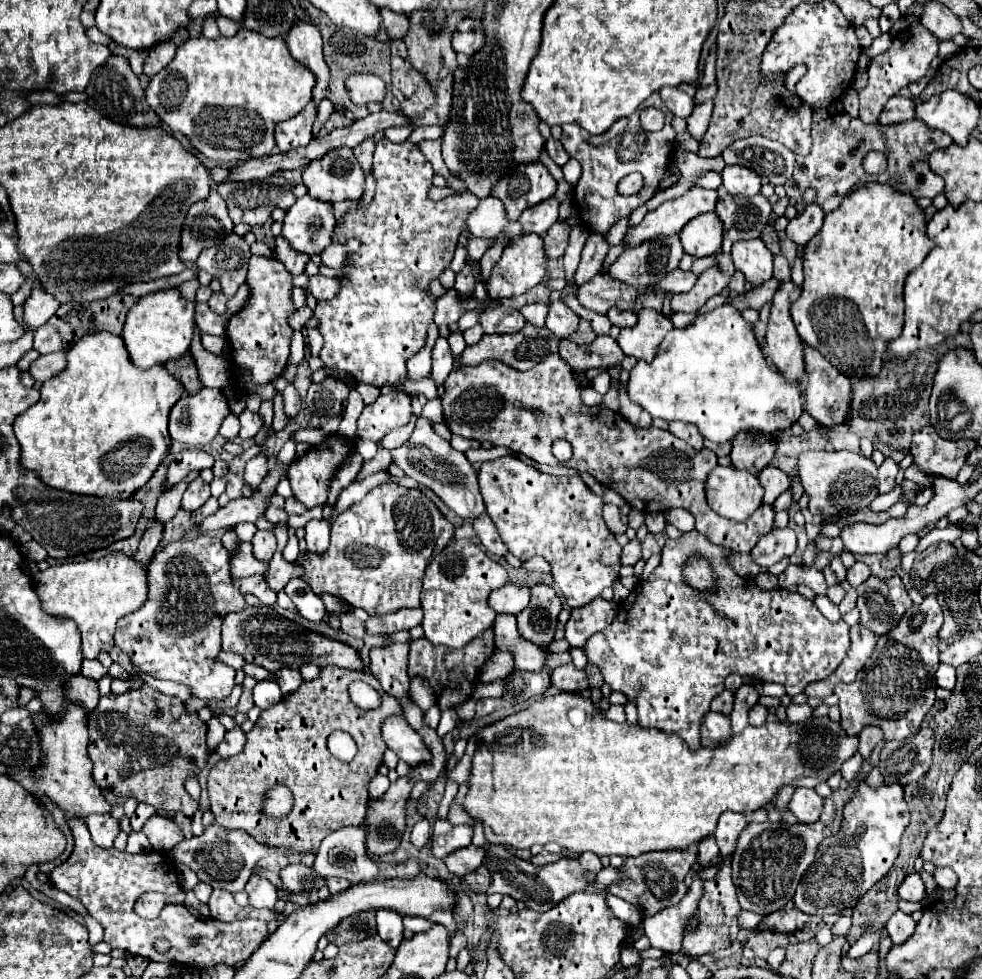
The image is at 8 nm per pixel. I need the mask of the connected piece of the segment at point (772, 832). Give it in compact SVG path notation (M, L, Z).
M884 740L878 742L878 746L870 752L868 758L862 760L862 768L854 782L848 784L846 790L836 790L832 796L824 798L824 810L818 822L814 824L786 824L786 822L748 822L748 826L742 830L738 838L736 852L732 854L732 882L738 892L738 902L742 910L758 912L758 914L770 914L780 908L784 908L796 892L798 882L802 880L804 872L812 866L816 860L816 852L820 842L830 836L832 832L838 832L842 826L842 812L846 802L854 796L854 786L866 780L872 768L878 766L880 750L884 746Z

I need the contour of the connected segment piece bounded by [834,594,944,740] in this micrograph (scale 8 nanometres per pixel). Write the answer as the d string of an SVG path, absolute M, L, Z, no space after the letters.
M926 596L920 606L906 610L898 624L898 632L892 630L878 638L874 654L868 658L856 682L838 684L834 688L834 694L840 698L840 722L848 734L858 734L864 726L880 726L886 740L902 740L920 730L922 718L934 706L934 674L940 664L936 642L942 620L944 616L936 596Z

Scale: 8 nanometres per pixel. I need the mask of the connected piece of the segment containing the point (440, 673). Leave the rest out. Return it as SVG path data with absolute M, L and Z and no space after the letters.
M492 628L484 630L478 638L474 638L474 642L468 642L462 650L434 646L426 638L412 640L410 642L410 658L408 658L408 676L410 678L422 676L424 680L428 680L436 694L436 704L438 704L440 712L452 710L452 708L462 706L470 698L472 688L474 688L482 668L486 666L486 662L492 658L494 650L496 650L496 646L494 646L494 630Z

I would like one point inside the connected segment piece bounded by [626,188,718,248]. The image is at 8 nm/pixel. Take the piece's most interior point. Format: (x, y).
(669, 218)

